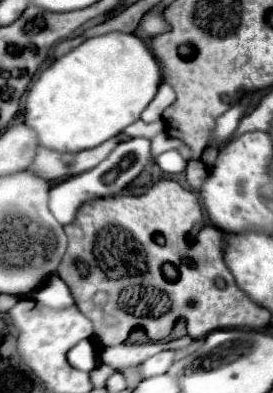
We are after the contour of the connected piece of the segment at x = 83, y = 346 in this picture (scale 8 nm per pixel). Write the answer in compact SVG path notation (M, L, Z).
M81 341L77 343L69 353L67 353L67 361L73 363L75 369L81 369L81 371L91 371L95 369L95 351L93 351L93 345L91 341Z

